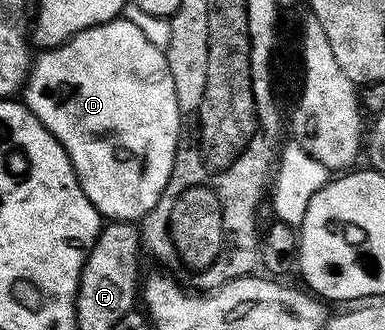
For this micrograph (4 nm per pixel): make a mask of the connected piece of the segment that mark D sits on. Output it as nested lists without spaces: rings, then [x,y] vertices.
[[[124,18],[108,20],[106,24],[96,24],[83,29],[82,32],[75,33],[57,48],[38,51],[29,69],[29,76],[25,79],[23,103],[67,150],[71,158],[71,166],[79,178],[79,186],[83,186],[83,194],[87,194],[91,206],[95,206],[95,210],[100,212],[106,221],[140,222],[144,220],[146,214],[155,206],[155,202],[159,202],[173,169],[173,159],[177,153],[177,139],[181,137],[181,107],[175,94],[175,82],[171,78],[168,55],[162,49],[155,47],[147,38],[147,34],[139,30],[139,26],[135,26],[130,20]]]

